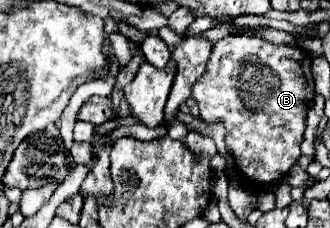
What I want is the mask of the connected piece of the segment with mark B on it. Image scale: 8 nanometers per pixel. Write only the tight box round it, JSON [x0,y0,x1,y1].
[192,34,314,183]

